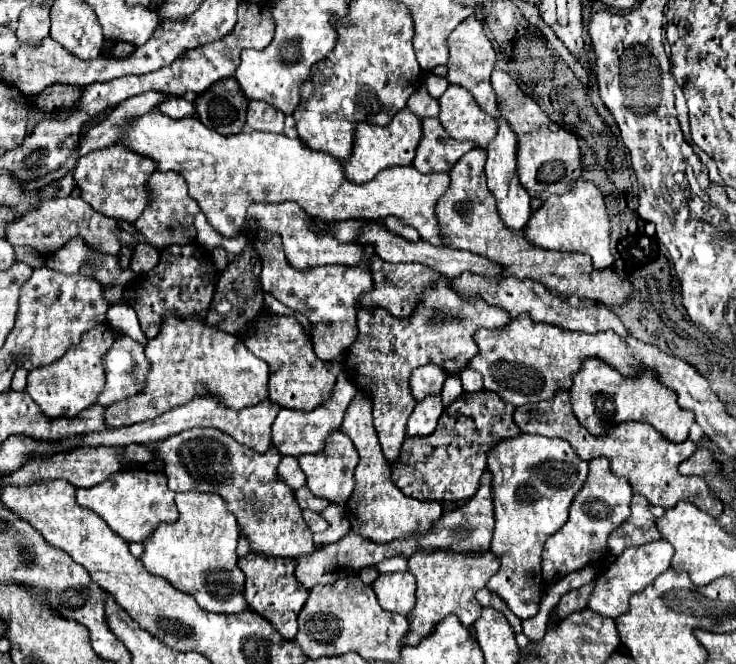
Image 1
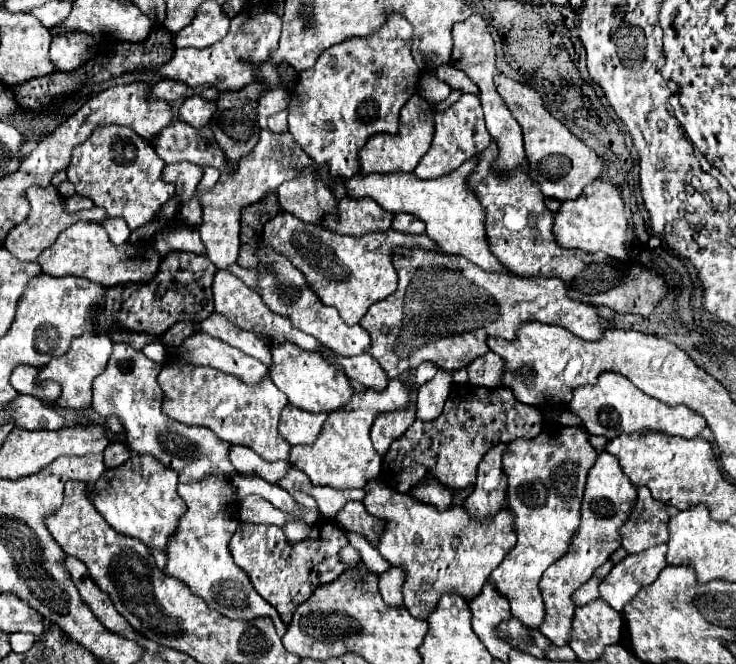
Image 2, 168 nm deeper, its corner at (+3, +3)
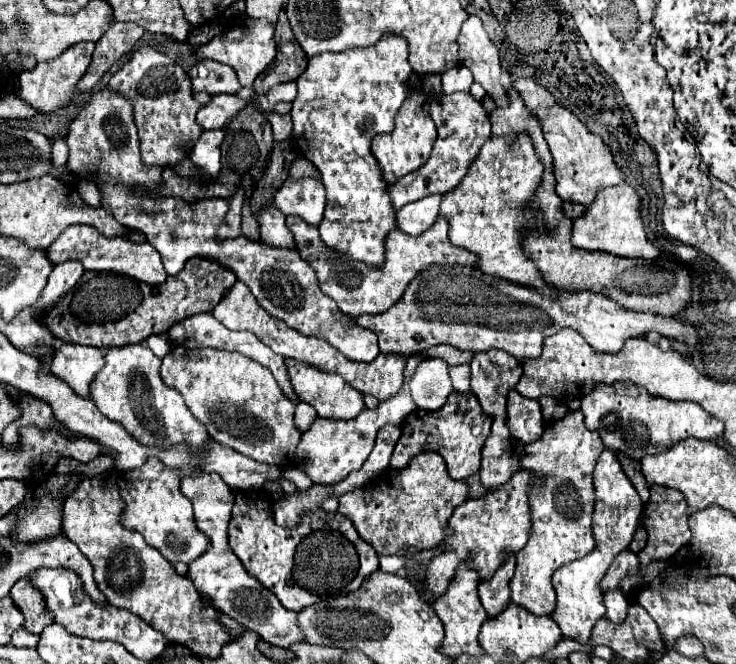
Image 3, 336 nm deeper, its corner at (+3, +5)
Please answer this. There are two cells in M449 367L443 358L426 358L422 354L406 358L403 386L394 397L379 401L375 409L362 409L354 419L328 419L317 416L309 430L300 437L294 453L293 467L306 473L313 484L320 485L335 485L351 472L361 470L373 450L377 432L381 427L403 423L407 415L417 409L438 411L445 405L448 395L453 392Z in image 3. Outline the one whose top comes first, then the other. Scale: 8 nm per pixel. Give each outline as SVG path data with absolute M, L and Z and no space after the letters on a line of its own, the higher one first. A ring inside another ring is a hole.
M422 354L406 358L401 390L394 394L394 397L379 401L379 405L375 409L362 409L357 417L347 420L317 416L317 419L309 426L309 430L302 433L300 437L294 453L293 467L306 473L313 484L320 485L335 485L348 477L351 472L361 470L373 450L379 429L388 424L403 423L407 415L418 409L410 393L409 381L424 359L426 357Z
M426 358L409 381L413 402L418 409L438 411L453 392L449 364L443 358Z

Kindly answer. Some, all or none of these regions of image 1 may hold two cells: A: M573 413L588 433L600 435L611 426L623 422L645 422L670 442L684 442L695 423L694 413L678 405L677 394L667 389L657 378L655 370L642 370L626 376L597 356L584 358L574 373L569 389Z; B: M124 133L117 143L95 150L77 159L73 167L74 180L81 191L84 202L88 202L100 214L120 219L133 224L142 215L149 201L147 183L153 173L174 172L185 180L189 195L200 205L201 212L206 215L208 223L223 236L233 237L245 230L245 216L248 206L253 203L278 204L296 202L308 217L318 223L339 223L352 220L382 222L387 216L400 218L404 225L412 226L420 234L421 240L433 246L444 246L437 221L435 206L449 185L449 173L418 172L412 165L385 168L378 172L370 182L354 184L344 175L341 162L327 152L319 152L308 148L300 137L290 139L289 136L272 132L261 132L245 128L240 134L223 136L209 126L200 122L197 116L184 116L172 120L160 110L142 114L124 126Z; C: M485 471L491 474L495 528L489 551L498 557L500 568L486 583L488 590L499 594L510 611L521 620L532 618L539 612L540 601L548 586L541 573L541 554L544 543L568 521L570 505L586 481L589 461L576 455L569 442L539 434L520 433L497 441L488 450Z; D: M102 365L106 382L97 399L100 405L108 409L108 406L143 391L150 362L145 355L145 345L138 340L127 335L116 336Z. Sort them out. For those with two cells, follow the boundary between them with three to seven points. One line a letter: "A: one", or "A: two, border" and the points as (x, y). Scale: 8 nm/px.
A: one
B: two, border (116, 143), (120, 143), (141, 156), (149, 157), (156, 170)
C: one
D: one

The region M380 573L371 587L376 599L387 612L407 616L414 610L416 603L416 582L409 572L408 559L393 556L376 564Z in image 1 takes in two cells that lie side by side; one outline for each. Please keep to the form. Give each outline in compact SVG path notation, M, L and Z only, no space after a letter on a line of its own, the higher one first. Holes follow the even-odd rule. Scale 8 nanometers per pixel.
M393 556L393 558L387 558L387 560L376 564L375 568L380 574L407 572L409 571L408 559L402 556Z
M409 571L380 574L371 587L380 607L387 612L407 616L414 610L417 586Z

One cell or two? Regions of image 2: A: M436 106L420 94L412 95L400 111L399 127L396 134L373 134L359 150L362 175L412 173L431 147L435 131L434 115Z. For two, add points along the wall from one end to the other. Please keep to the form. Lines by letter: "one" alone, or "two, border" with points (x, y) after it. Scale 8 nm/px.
A: one

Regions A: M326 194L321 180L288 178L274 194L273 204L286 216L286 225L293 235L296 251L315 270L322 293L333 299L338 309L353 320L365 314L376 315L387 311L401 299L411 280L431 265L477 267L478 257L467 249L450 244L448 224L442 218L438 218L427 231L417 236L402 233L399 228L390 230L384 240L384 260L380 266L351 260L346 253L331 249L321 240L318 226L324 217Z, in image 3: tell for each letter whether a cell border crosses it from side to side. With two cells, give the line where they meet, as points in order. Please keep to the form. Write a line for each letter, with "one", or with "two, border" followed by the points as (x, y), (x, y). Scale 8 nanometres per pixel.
A: two, border (286, 216), (288, 214), (298, 215), (303, 220), (317, 226)

